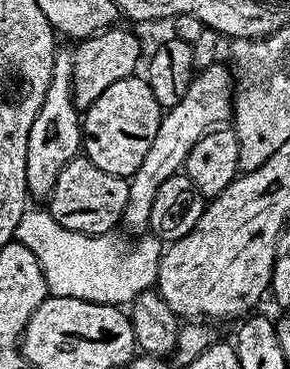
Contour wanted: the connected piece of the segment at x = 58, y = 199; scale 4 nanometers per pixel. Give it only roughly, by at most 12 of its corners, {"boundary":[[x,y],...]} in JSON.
{"boundary":[[77,155],[46,208],[98,237],[121,224],[128,181]]}

